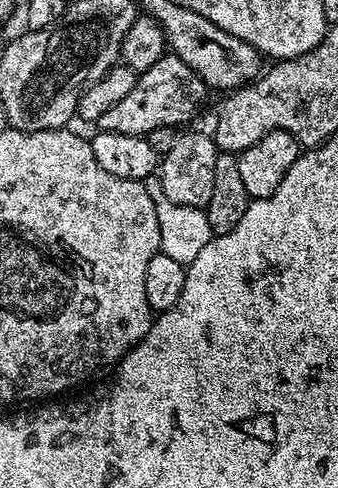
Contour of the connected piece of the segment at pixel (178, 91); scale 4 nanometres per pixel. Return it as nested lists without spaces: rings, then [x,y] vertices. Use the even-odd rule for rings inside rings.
[[[163,55],[156,63],[146,65],[140,73],[140,83],[135,84],[132,92],[118,100],[105,115],[102,116],[100,125],[108,133],[132,133],[135,135],[150,135],[153,129],[162,129],[165,125],[181,126],[182,115],[188,115],[188,81],[193,71],[178,57]],[[156,77],[162,77],[164,83],[164,97],[162,107],[156,107]]]

